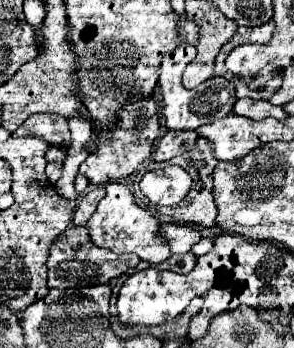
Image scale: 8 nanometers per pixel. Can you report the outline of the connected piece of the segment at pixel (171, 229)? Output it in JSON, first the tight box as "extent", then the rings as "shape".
{"extent":[161,224,201,254],"shape":[[[163,224],[161,226],[161,238],[167,242],[171,252],[179,252],[185,254],[191,250],[193,244],[197,244],[201,240],[201,234],[191,228],[191,226],[181,226],[181,224]]]}

